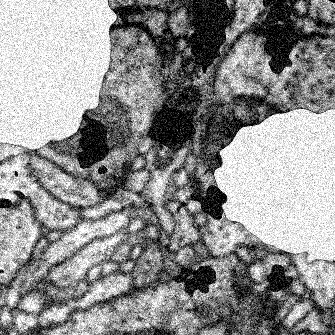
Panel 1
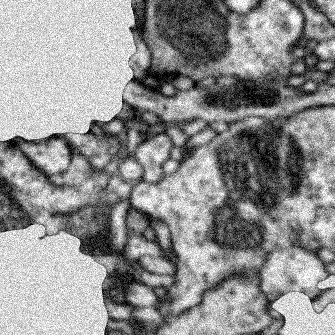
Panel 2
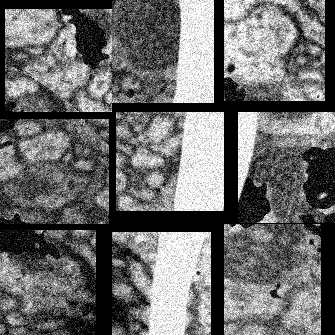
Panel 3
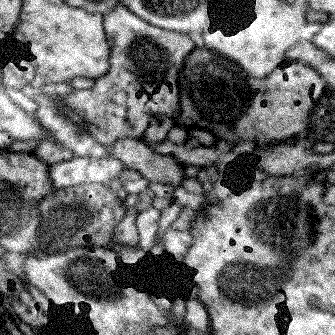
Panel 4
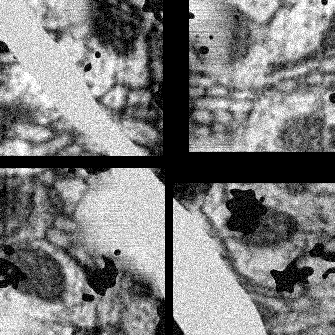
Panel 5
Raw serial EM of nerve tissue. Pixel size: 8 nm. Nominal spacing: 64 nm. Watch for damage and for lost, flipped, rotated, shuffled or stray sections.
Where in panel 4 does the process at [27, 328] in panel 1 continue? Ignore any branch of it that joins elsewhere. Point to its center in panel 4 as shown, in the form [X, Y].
[62, 43]

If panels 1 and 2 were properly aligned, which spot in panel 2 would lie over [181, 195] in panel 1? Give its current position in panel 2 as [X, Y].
[180, 136]

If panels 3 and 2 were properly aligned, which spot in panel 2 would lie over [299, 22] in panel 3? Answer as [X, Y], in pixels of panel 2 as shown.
[302, 16]

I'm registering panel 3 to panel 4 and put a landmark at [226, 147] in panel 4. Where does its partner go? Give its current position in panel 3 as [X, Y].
[148, 95]

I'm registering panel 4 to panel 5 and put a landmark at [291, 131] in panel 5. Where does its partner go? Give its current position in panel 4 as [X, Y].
[268, 217]

